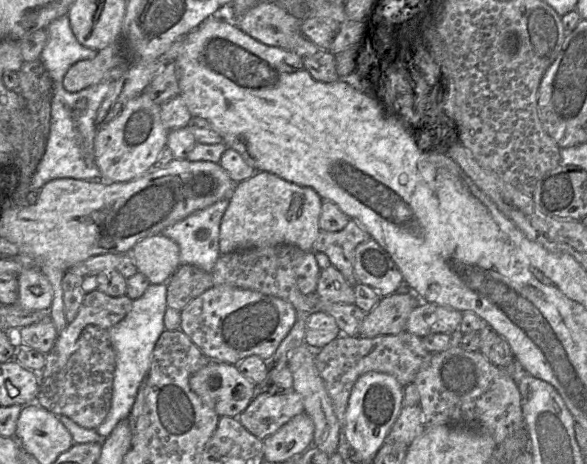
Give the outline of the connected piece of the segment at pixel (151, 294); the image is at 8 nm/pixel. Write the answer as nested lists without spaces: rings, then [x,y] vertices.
[[[167,283],[149,284],[144,294],[133,300],[131,310],[125,318],[108,330],[108,335],[116,354],[116,367],[112,385],[110,410],[104,421],[96,428],[102,438],[108,437],[115,426],[127,418],[135,402],[138,389],[147,379],[151,355],[164,327],[164,315],[167,310]]]

